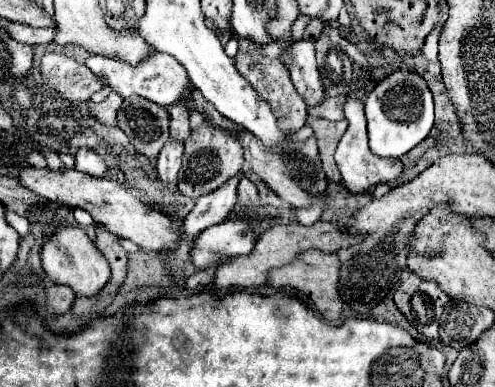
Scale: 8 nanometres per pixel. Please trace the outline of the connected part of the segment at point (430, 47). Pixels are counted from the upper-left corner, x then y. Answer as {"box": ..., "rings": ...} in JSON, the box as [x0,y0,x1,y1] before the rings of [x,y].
{"box":[423,16,447,62],"rings":[[[447,16],[441,18],[441,22],[435,26],[435,30],[431,32],[431,36],[427,38],[427,42],[425,42],[425,46],[423,46],[423,58],[425,58],[427,62],[435,62],[435,60],[437,60],[437,38],[439,38],[439,30],[441,30],[441,26],[443,26],[445,20],[447,20]]]}

